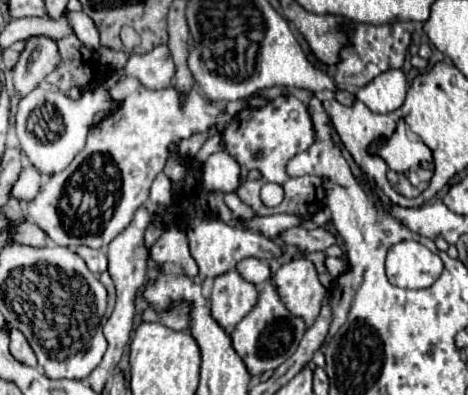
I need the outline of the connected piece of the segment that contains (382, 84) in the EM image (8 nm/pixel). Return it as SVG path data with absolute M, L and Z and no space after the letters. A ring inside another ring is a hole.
M390 69L362 87L360 95L356 93L356 99L360 97L360 101L374 113L390 113L404 103L406 91L408 83L402 69Z

